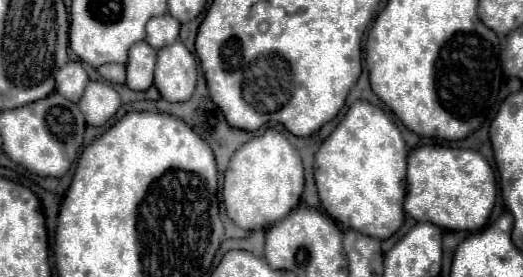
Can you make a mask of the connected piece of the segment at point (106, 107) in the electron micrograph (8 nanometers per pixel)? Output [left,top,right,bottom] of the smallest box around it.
[77,81,119,125]

